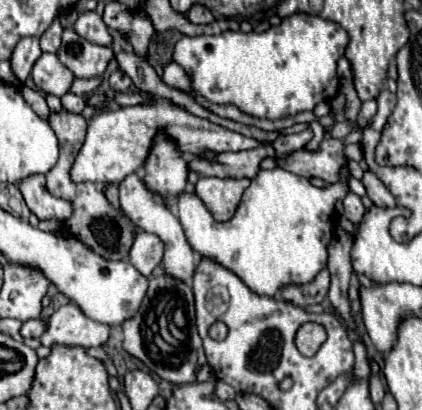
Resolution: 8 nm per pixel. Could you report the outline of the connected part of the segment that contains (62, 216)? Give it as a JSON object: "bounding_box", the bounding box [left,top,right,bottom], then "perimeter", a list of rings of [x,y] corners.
{"bounding_box":[18,174,72,222],"perimeter":[[[44,174],[26,176],[24,180],[18,182],[18,190],[22,192],[26,206],[40,220],[58,220],[58,222],[68,220],[72,216],[72,204],[68,204],[68,200],[60,200],[48,194],[44,182],[46,182]]]}

